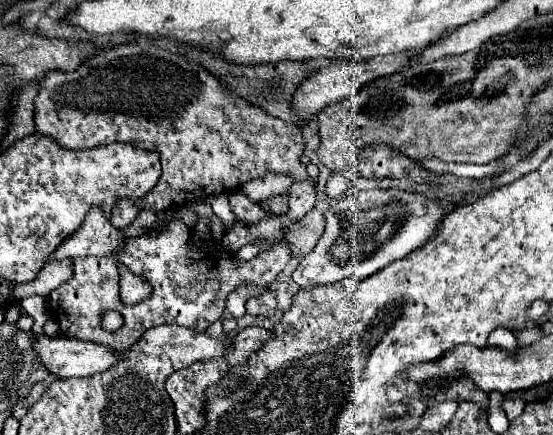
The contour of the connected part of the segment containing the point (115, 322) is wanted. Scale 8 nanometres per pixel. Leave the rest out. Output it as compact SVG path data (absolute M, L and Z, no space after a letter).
M106 311L104 313L104 329L118 331L120 327L122 327L122 315L118 311Z

